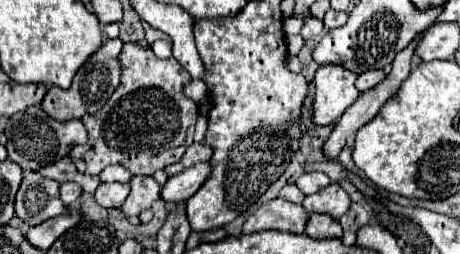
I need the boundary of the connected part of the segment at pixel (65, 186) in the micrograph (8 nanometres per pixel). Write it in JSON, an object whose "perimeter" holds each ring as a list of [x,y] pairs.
{"perimeter":[[[67,181],[67,183],[61,183],[59,193],[61,193],[61,201],[63,201],[65,205],[75,205],[75,203],[79,201],[83,189],[81,189],[79,183],[71,183],[71,181]]]}

